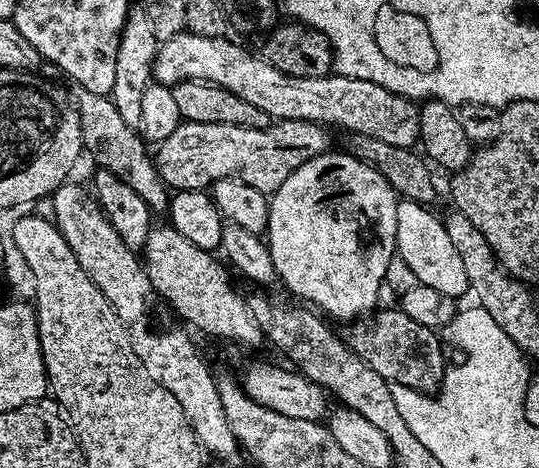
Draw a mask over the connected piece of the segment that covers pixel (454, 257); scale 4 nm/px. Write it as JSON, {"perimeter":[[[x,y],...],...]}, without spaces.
{"perimeter":[[[397,200],[396,251],[414,271],[419,284],[432,287],[450,298],[460,299],[463,293],[469,292],[466,267],[462,267],[462,258],[454,248],[454,243],[450,243],[450,235],[446,235],[444,221],[436,218],[432,211],[429,206],[416,201]]]}

